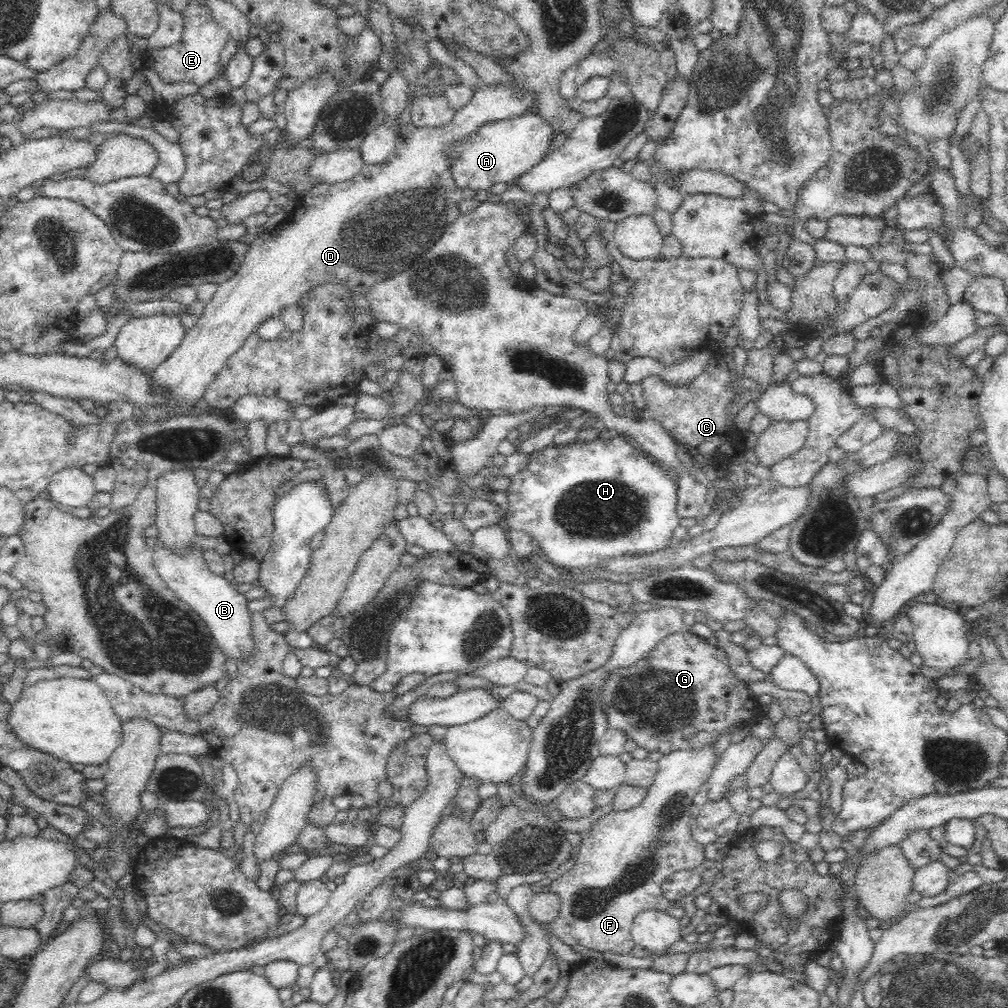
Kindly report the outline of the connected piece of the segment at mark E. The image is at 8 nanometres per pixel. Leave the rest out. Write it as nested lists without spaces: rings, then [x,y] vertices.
[[[190,1],[180,14],[184,19],[182,38],[168,48],[149,50],[150,60],[152,60],[150,69],[155,70],[168,87],[176,82],[194,82],[200,88],[212,82],[214,76],[219,74],[220,56],[224,45],[228,42],[229,34],[222,25],[215,22],[207,8],[203,8],[196,2]]]

